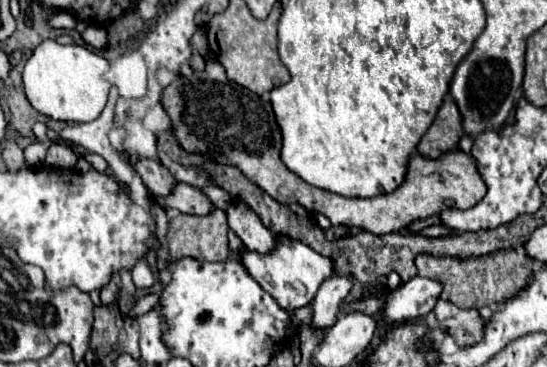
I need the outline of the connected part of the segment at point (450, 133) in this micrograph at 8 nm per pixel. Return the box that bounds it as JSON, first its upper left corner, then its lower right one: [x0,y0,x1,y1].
[418,96,464,158]

